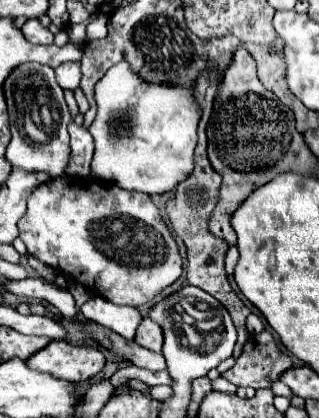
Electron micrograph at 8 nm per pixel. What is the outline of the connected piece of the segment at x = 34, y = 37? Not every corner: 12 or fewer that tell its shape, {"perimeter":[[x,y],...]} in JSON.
{"perimeter":[[26,20],[22,34],[32,44],[52,44],[54,34],[38,20]]}

